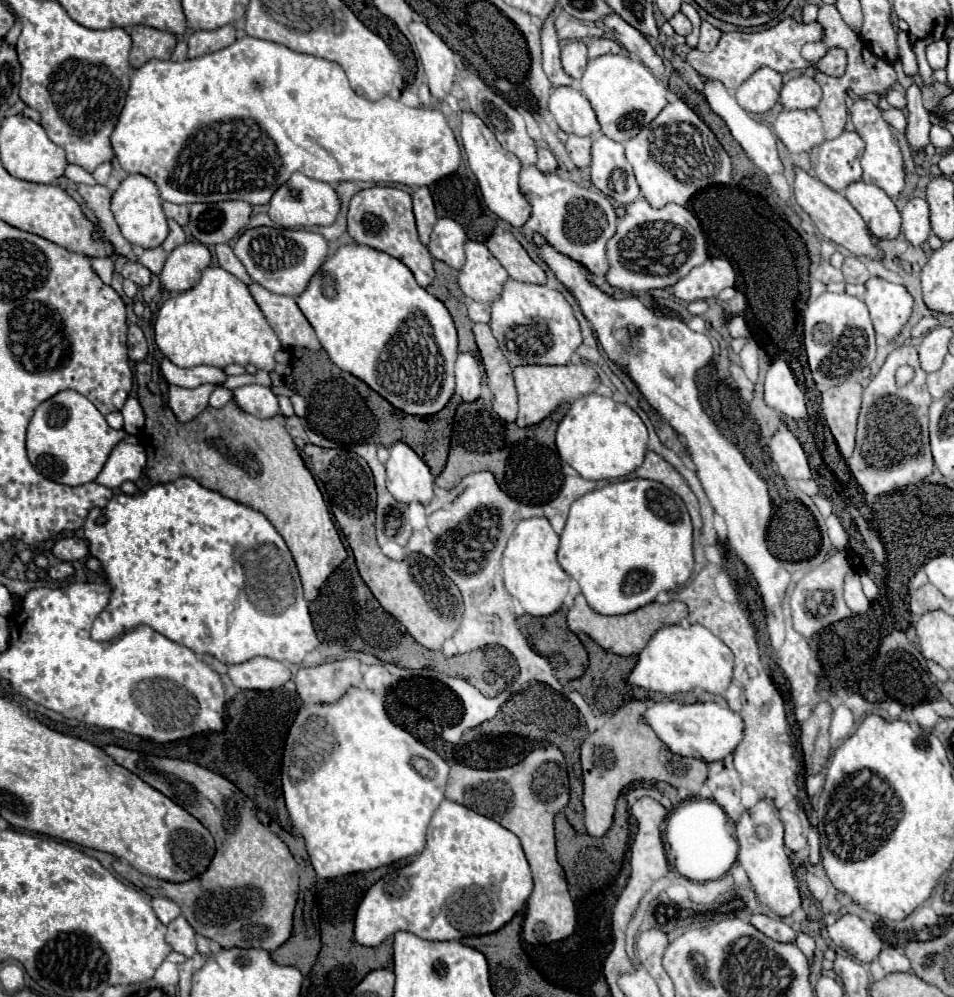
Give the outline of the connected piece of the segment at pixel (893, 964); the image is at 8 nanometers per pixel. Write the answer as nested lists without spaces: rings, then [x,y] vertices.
[[[884,945],[880,955],[878,955],[880,965],[884,967],[886,973],[896,973],[896,971],[910,971],[910,961],[906,959],[906,955],[892,947],[892,945]]]

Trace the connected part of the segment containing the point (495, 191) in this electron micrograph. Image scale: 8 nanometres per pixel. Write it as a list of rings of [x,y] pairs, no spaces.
[[[462,113],[462,143],[464,143],[464,151],[468,157],[468,165],[472,169],[472,173],[478,179],[484,203],[488,205],[488,209],[492,213],[496,213],[500,219],[504,219],[506,223],[510,223],[512,227],[520,229],[524,227],[524,223],[530,217],[530,203],[524,197],[524,193],[520,193],[520,159],[510,153],[504,151],[500,147],[500,143],[496,141],[494,133],[482,123],[480,117],[476,117],[474,113]]]

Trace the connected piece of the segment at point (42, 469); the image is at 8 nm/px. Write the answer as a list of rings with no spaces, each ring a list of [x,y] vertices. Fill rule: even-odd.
[[[66,389],[38,405],[28,425],[26,449],[34,469],[50,481],[62,485],[84,485],[98,477],[112,447],[124,437],[124,431],[108,427],[104,415],[84,395]]]

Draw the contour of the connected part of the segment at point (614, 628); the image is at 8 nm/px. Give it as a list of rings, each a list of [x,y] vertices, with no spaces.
[[[576,595],[574,605],[570,607],[566,621],[568,621],[568,627],[570,627],[574,633],[578,633],[578,631],[586,633],[588,637],[592,637],[592,639],[594,639],[602,649],[606,649],[606,651],[612,651],[612,653],[616,653],[616,655],[638,655],[638,653],[644,649],[644,645],[648,643],[648,639],[650,639],[660,627],[680,623],[680,619],[682,619],[680,615],[684,615],[684,613],[680,613],[678,607],[674,605],[674,601],[670,601],[670,603],[666,603],[666,605],[648,603],[648,605],[640,607],[640,609],[636,609],[636,611],[632,611],[632,613],[608,617],[608,615],[600,615],[600,613],[592,611],[592,609],[588,607],[586,599],[584,599],[582,595]]]

